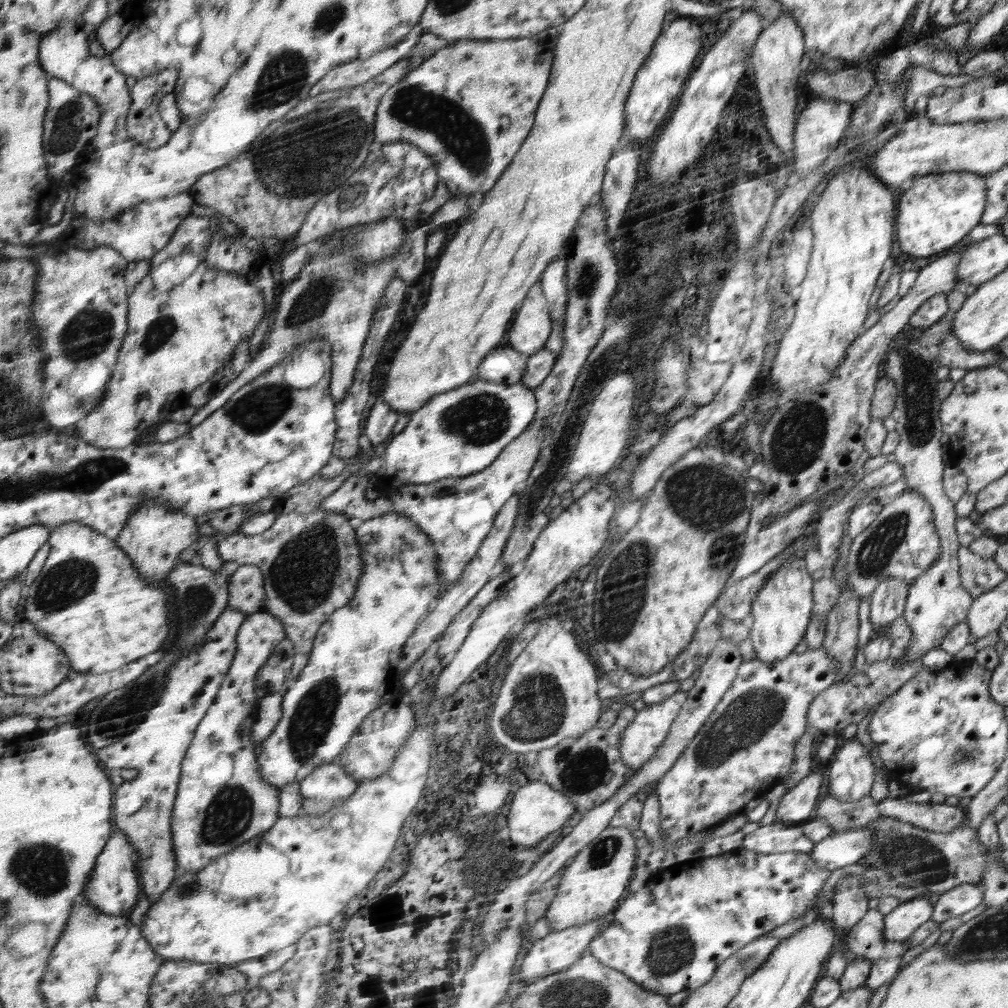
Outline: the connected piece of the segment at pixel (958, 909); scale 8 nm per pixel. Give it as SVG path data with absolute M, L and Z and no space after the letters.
M965 883L943 892L933 906L932 920L944 922L948 918L970 912L983 902L984 887Z

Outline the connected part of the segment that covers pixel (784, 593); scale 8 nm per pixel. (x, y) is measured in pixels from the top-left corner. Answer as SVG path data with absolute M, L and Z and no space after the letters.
M794 557L782 563L778 570L772 573L771 578L758 590L751 613L754 623L749 632L750 640L755 650L755 658L762 662L776 662L792 654L798 642L808 632L809 622L814 612L813 586L814 578L810 578L806 570L804 557Z

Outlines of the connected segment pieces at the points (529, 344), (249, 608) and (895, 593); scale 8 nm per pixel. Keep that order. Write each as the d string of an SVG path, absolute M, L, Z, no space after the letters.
M540 284L534 285L510 327L508 346L520 354L536 354L545 348L553 329L548 298Z
M241 565L232 576L229 606L236 607L247 615L258 613L266 598L265 580L256 565Z
M889 576L878 584L870 603L870 624L875 633L901 619L908 599L909 586L901 578Z

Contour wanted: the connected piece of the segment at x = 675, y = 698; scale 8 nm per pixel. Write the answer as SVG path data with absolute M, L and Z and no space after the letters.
M679 690L676 694L666 698L666 700L658 704L646 705L646 707L637 712L635 720L626 727L621 738L621 759L625 765L636 771L646 765L658 753L659 746L662 746L663 742L667 740L672 724L677 720L686 700L687 692Z

